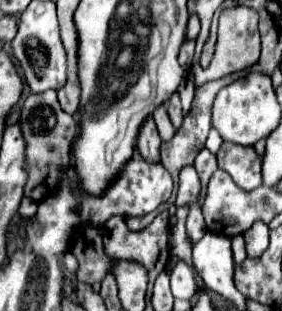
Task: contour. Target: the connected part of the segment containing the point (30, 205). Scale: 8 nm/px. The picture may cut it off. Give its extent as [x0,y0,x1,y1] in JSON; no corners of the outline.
[19,197,37,219]

